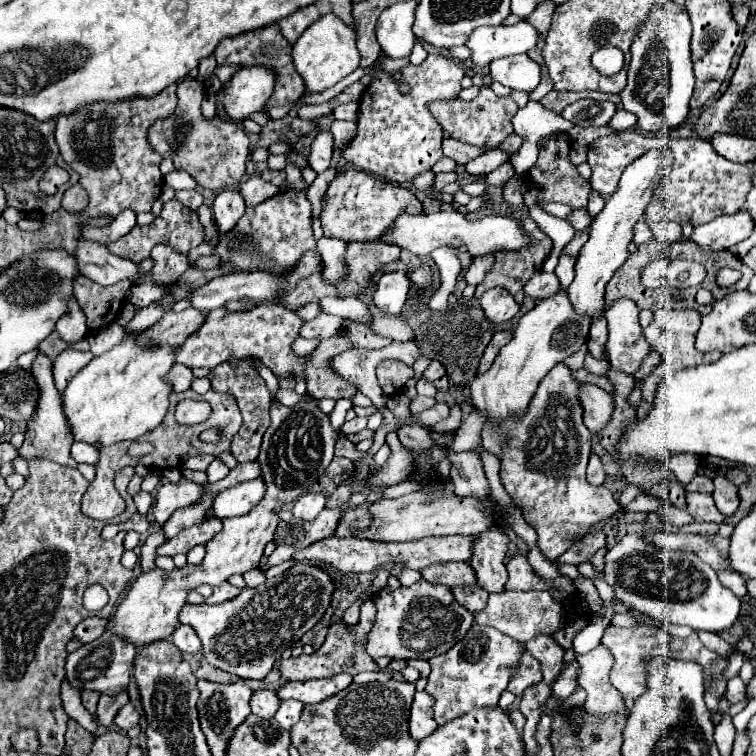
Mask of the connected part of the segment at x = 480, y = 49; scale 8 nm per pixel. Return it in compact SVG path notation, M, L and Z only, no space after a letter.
M526 21L504 27L478 27L464 43L470 49L470 61L474 67L490 65L494 59L526 53L536 45L536 29Z

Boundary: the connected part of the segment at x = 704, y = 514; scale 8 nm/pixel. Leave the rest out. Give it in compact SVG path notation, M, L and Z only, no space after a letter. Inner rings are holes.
M686 493L686 511L696 519L696 521L714 521L720 523L724 515L716 509L712 495L706 493Z

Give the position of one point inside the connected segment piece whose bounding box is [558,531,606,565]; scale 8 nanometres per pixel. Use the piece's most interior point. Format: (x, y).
(583, 550)

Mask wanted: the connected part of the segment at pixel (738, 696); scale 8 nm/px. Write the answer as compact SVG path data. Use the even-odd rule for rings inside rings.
M732 677L728 681L728 687L726 687L726 693L724 697L730 701L730 703L738 703L744 699L744 693L746 693L746 685L742 683L740 677Z

